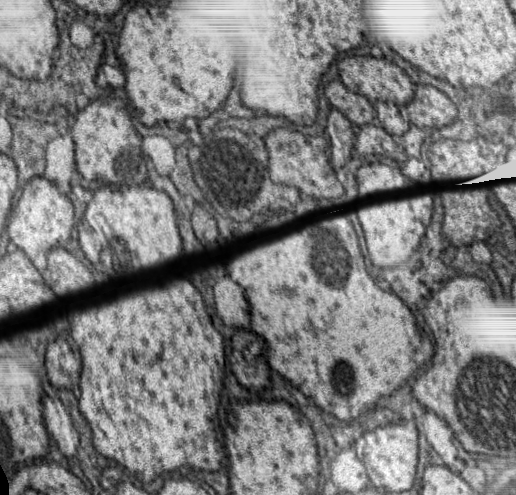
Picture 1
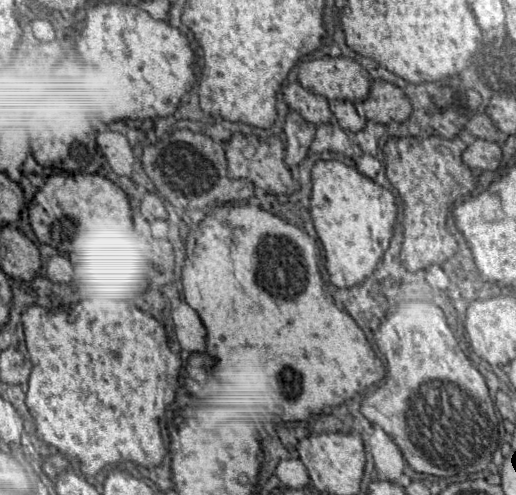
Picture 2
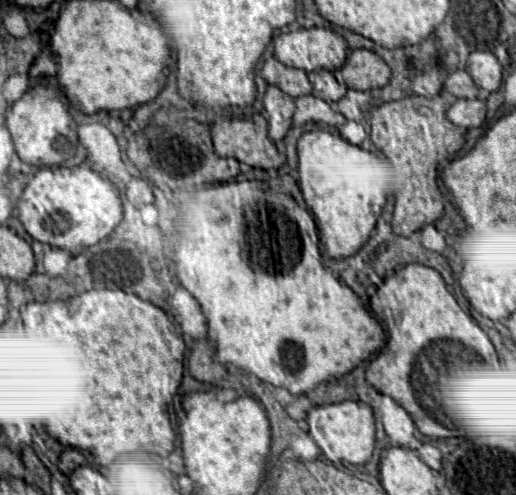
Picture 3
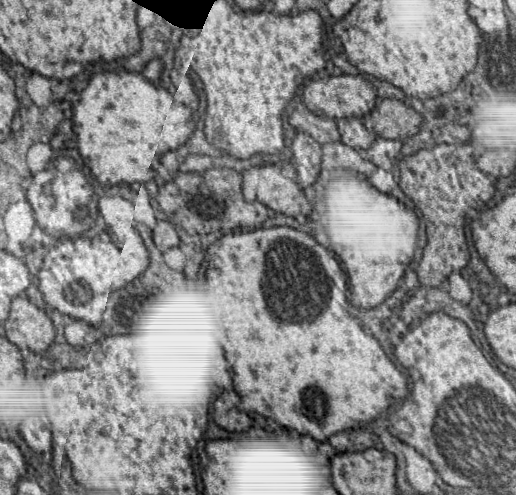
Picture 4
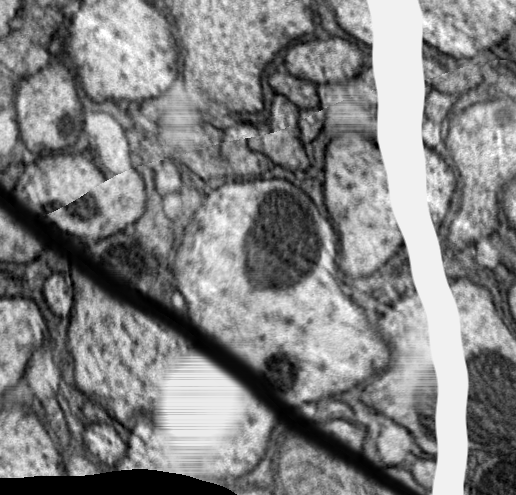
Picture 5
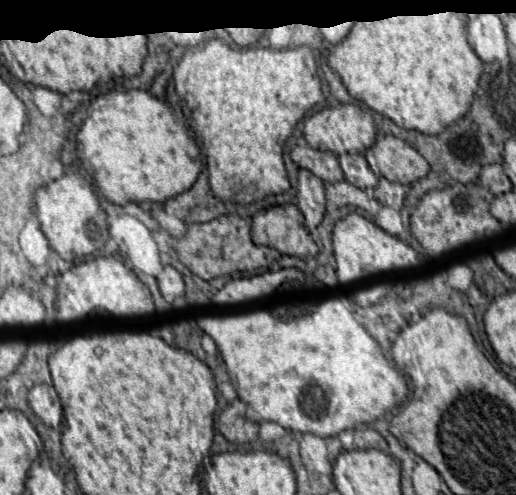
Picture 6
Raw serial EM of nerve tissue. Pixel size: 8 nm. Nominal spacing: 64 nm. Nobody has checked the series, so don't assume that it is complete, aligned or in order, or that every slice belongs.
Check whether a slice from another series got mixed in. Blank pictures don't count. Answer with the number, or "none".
none

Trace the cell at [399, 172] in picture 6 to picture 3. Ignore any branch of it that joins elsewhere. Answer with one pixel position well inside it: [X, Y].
[365, 72]

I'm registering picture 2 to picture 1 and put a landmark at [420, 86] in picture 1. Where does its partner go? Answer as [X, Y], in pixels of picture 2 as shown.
[377, 82]

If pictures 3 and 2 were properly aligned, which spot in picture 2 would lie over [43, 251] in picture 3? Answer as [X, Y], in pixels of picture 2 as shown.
[49, 256]

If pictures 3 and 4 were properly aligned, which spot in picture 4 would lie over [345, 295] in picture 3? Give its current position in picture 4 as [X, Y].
[370, 343]

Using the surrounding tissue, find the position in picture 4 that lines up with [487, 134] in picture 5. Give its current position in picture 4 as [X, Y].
[441, 175]

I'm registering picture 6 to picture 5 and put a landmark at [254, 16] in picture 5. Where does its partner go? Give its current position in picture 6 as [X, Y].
[268, 92]

